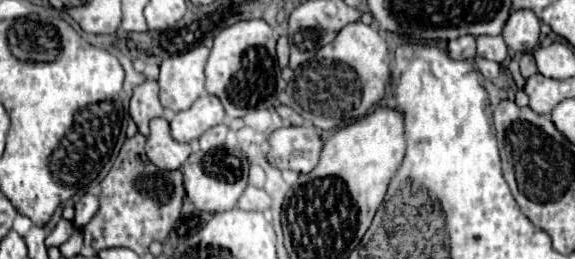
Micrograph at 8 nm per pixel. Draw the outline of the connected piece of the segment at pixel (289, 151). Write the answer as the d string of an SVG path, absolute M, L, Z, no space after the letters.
M283 126L269 136L269 146L267 162L271 166L307 174L317 166L323 142L313 126Z

